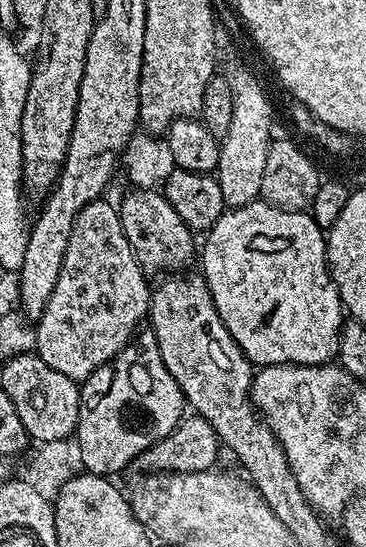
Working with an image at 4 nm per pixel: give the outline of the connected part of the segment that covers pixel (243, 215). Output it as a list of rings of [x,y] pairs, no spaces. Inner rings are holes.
[[[260,198],[249,202],[240,208],[227,208],[217,218],[215,225],[205,233],[204,242],[201,244],[201,260],[203,256],[203,269],[201,275],[207,281],[213,306],[217,306],[217,314],[221,316],[221,322],[229,334],[233,334],[233,342],[241,346],[247,359],[255,366],[266,366],[269,364],[330,364],[339,354],[339,334],[343,331],[345,323],[345,309],[343,299],[339,296],[337,286],[333,282],[331,272],[327,268],[327,241],[324,229],[317,226],[317,222],[311,217],[310,211],[292,210],[279,208],[276,204],[268,204]]]

